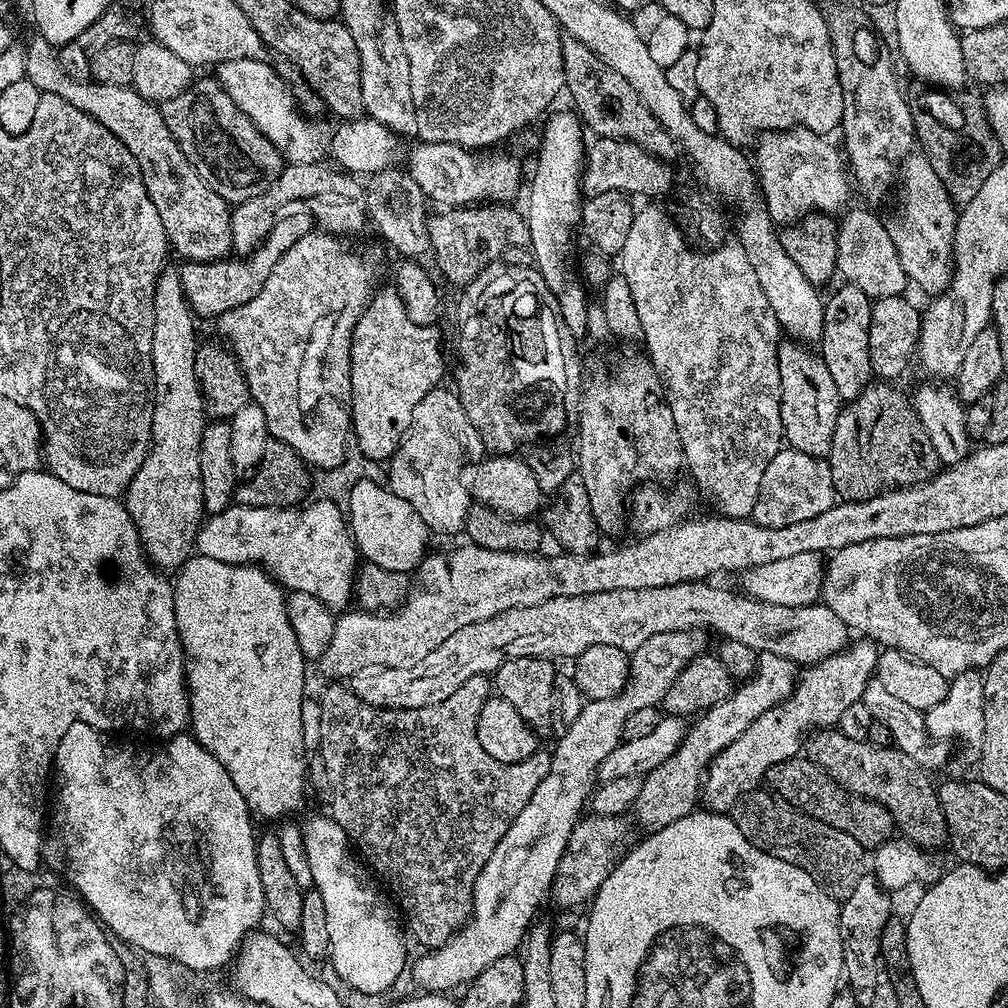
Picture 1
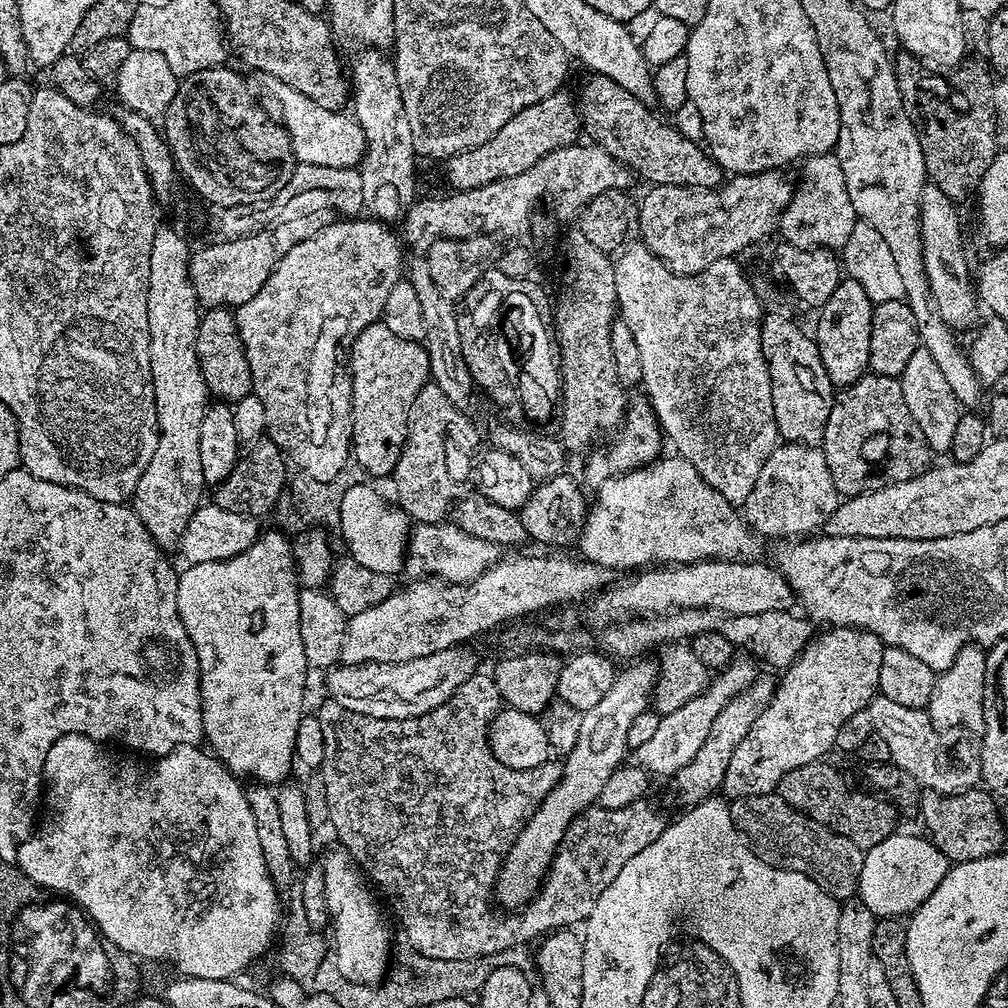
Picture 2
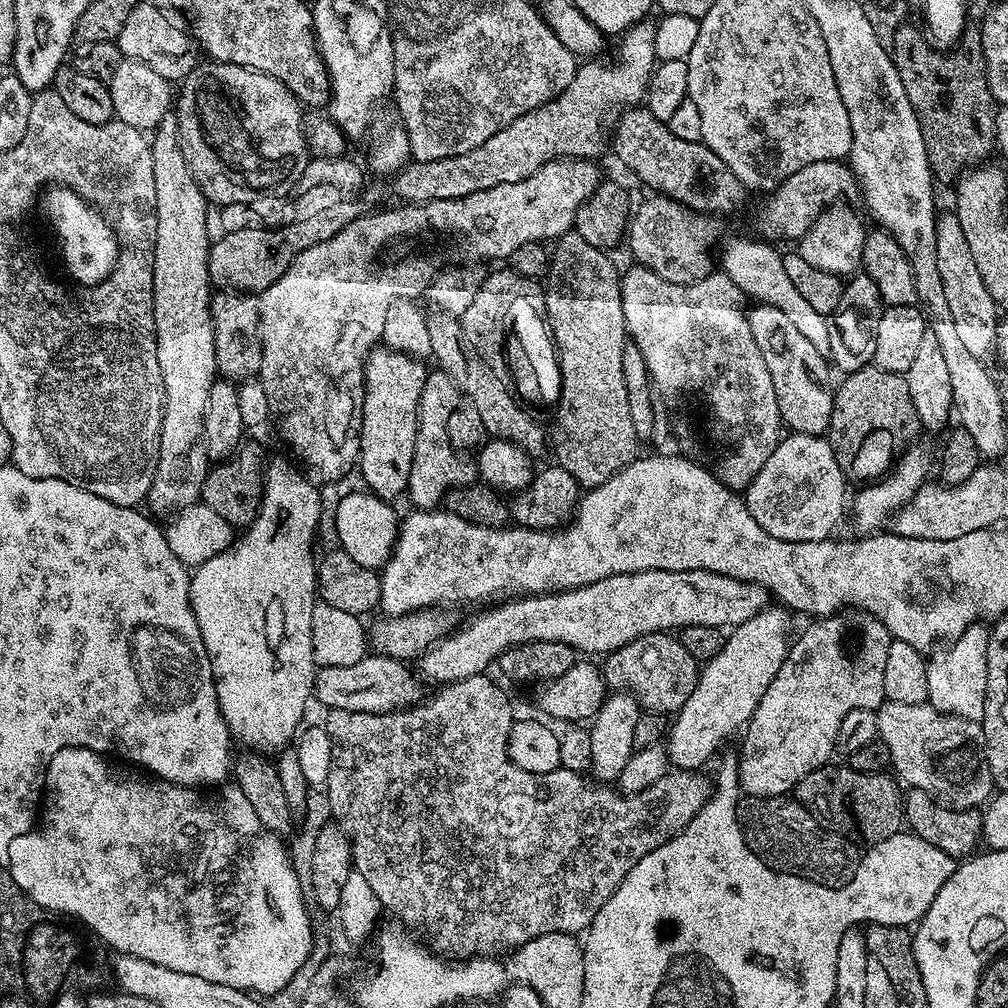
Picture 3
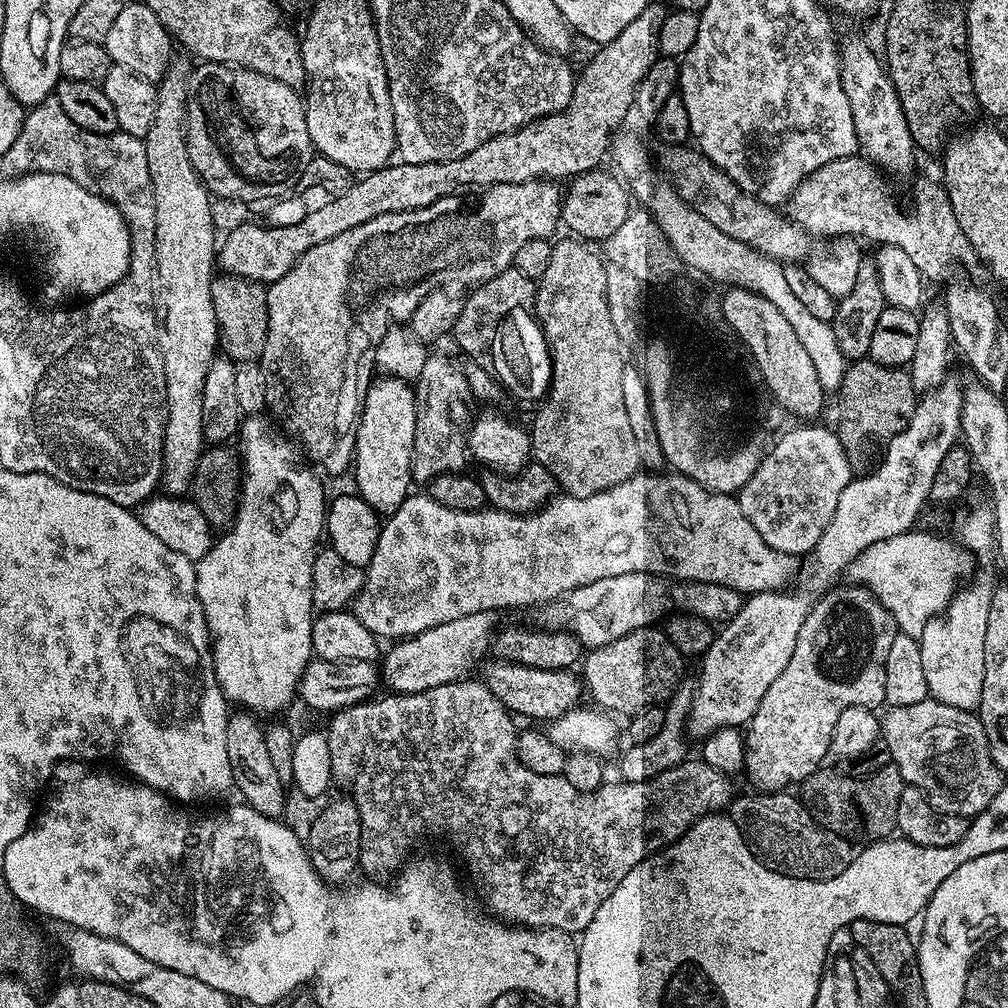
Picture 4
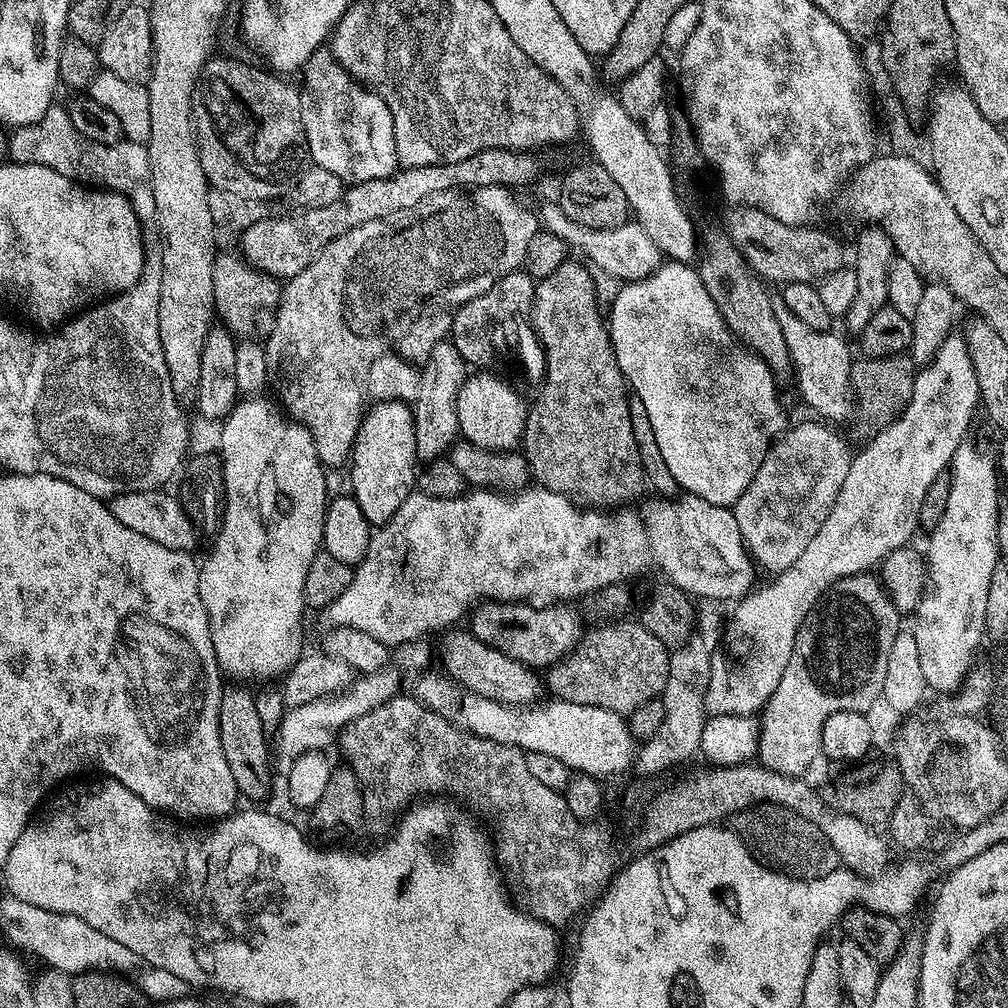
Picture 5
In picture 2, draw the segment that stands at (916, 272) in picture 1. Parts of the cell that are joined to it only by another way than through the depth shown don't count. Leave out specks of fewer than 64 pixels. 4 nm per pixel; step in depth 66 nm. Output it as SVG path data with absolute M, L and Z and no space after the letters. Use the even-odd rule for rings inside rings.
M935 186L925 187L922 209L922 231L924 234L924 261L932 296L936 299L942 318L953 329L968 328L977 323L976 315L982 308L978 299L978 288L974 283L974 272L968 269L968 252L964 249L964 228L960 225L957 205L948 195Z

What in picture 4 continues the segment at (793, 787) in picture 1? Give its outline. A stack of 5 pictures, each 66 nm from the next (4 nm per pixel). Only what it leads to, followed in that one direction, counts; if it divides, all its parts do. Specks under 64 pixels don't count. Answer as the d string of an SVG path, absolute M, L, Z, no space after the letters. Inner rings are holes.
M894 763L884 765L870 776L854 776L847 771L835 772L834 769L828 767L817 768L814 774L810 774L802 782L802 789L804 788L802 799L807 804L809 812L816 817L817 822L823 824L831 832L837 832L840 836L851 838L853 841L871 842L889 839L897 831L898 798L902 798L902 790L906 786L898 766Z

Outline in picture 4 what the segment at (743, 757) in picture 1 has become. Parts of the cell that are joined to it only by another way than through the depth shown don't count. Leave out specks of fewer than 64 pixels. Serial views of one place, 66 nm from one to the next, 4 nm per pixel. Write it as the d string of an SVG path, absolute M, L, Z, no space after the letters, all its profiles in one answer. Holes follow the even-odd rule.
M844 582L833 586L813 603L806 614L806 622L802 622L802 630L798 634L794 654L790 654L790 662L786 662L786 670L782 670L774 686L766 690L746 728L743 771L757 784L760 792L788 790L793 787L791 784L799 785L807 776L814 774L830 756L834 726L838 726L842 710L850 710L850 706L875 709L876 704L885 703L886 658L897 631L896 620L886 606L882 606L870 589L861 588L858 584Z

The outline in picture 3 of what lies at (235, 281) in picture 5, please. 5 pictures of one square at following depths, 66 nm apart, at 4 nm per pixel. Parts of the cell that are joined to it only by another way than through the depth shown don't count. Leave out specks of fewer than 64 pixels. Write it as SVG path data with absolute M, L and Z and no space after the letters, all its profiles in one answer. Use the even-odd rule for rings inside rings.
M216 290L212 293L212 326L217 373L225 380L251 380L262 366L260 341L260 302L255 295L235 290Z

